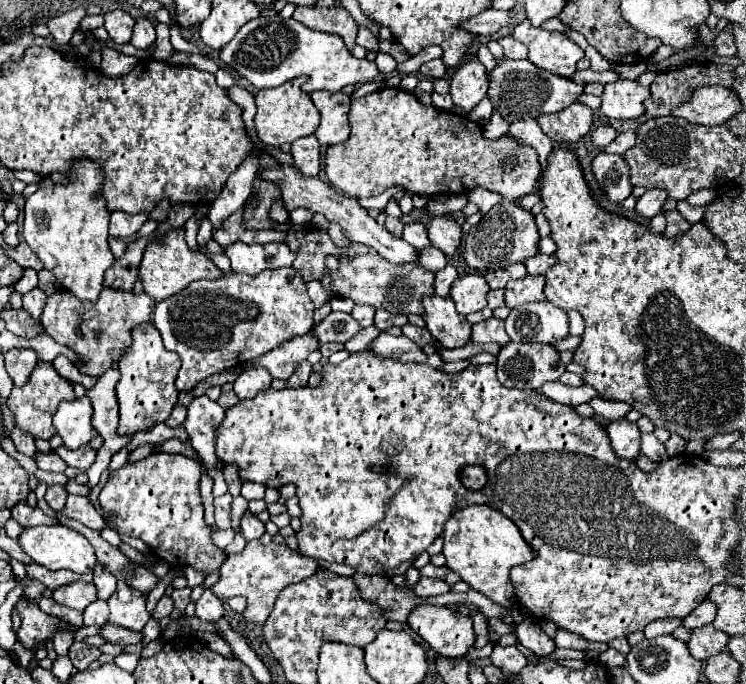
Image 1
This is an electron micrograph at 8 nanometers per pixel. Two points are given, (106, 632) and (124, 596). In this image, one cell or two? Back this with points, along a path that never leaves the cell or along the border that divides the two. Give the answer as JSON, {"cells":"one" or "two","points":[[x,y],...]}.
{"cells":"two","points":[[108,622],[114,623],[116,626],[125,627],[125,629],[131,631],[141,632]]}

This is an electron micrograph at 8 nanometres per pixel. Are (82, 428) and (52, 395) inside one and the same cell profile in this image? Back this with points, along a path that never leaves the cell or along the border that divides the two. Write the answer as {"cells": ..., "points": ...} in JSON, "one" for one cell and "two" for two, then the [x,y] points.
{"cells":"two","points":[[56,433],[52,420],[59,405],[62,402],[71,402],[76,399]]}

